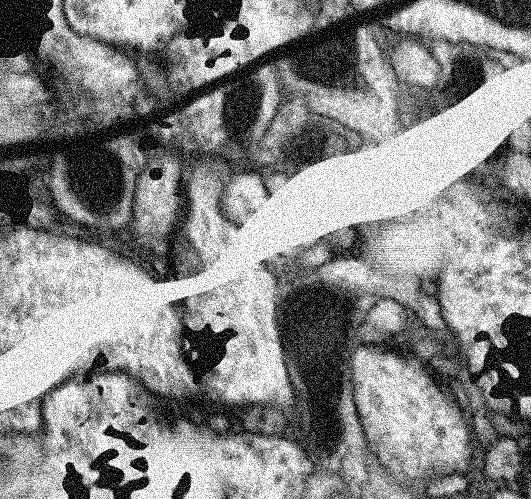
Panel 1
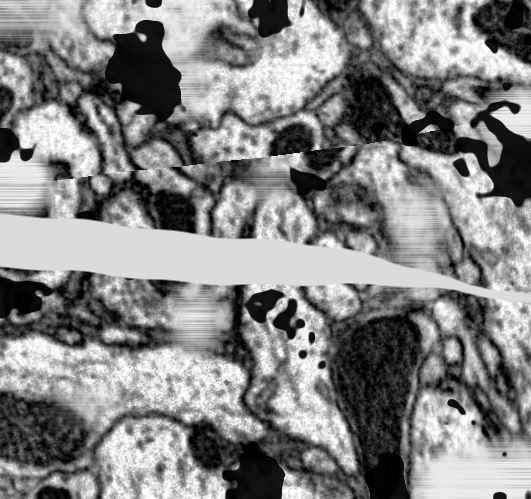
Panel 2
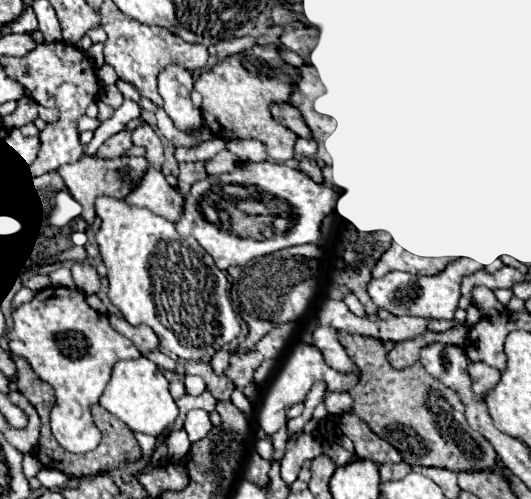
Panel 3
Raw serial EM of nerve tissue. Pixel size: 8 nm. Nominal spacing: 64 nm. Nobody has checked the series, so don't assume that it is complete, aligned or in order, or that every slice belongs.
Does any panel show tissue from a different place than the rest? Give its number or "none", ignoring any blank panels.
3

